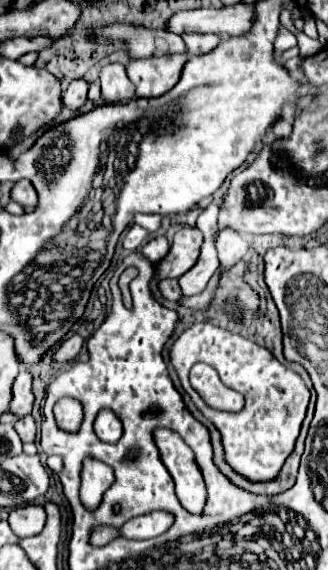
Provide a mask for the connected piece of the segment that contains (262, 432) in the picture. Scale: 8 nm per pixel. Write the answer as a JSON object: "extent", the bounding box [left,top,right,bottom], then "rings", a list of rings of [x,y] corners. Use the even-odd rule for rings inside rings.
{"extent":[171,322,309,482],"rings":[[[209,322],[193,324],[173,344],[171,364],[175,366],[179,380],[195,406],[219,428],[227,462],[245,478],[253,482],[267,482],[279,474],[285,458],[289,452],[293,452],[301,422],[307,412],[309,390],[305,388],[303,380],[289,368],[283,368],[283,364],[279,364],[269,350],[257,346],[255,342],[245,344],[245,340],[247,338],[221,330]],[[195,362],[209,364],[218,372],[225,386],[243,394],[245,405],[241,412],[213,410],[203,402],[203,398],[189,384],[189,370]]]}

